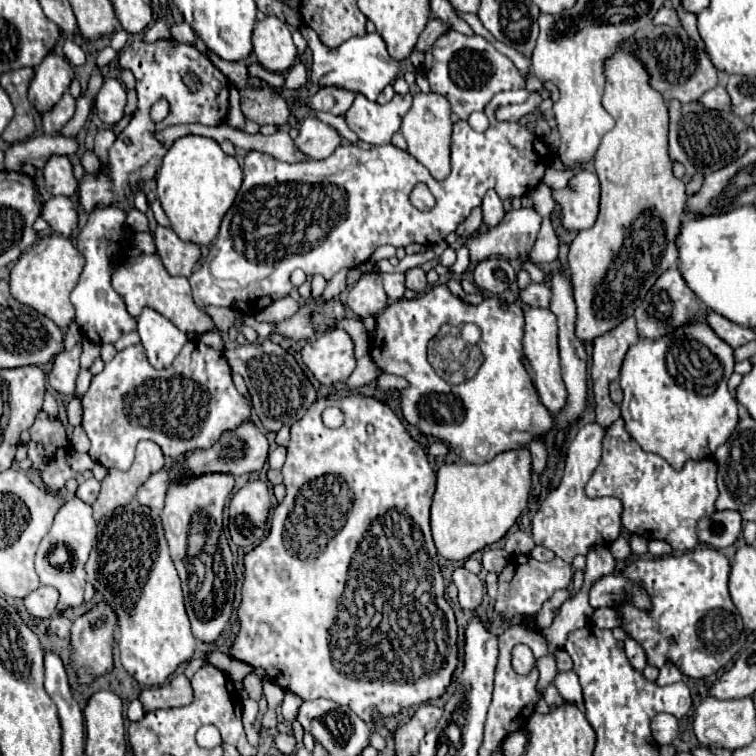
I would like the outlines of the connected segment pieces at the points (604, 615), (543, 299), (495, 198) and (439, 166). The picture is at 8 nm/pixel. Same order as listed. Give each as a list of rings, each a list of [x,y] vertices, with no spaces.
[[[597,609],[593,613],[591,621],[603,629],[615,629],[615,627],[619,627],[621,617],[619,617],[619,611],[615,611],[615,609]]]
[[[531,283],[527,289],[521,291],[521,301],[531,307],[549,307],[551,301],[549,283]]]
[[[489,189],[489,191],[485,193],[481,209],[483,209],[483,223],[485,223],[487,227],[495,227],[495,225],[503,219],[503,215],[505,215],[503,201],[501,201],[499,195],[495,193],[495,189]]]
[[[417,93],[415,99],[413,99],[413,107],[403,117],[401,133],[407,141],[407,151],[421,165],[425,165],[437,181],[443,181],[451,171],[451,165],[449,165],[451,129],[453,129],[453,121],[451,121],[449,101],[443,95],[437,95],[437,93]]]

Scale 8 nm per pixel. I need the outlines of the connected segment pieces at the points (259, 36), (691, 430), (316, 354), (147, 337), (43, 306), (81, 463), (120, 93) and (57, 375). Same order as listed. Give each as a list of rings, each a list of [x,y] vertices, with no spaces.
[[[275,15],[257,21],[253,29],[253,53],[267,71],[287,71],[297,57],[289,27]]]
[[[703,309],[695,323],[681,325],[667,337],[659,337],[655,341],[639,339],[629,347],[621,365],[621,387],[625,393],[621,403],[621,417],[625,419],[627,431],[645,451],[661,455],[677,469],[683,467],[687,459],[711,457],[715,449],[727,441],[737,425],[737,401],[727,389],[733,365],[733,349],[707,325]]]
[[[335,329],[317,341],[311,341],[303,349],[303,361],[313,371],[313,375],[331,385],[335,381],[347,381],[347,377],[355,369],[355,353],[353,339],[347,331]]]
[[[145,307],[143,313],[137,317],[137,325],[149,363],[155,369],[165,369],[167,365],[171,365],[181,347],[187,343],[187,335],[181,333],[169,319],[159,315],[155,309]]]
[[[51,235],[35,243],[29,251],[25,251],[17,263],[11,269],[9,275],[9,287],[15,301],[33,307],[41,315],[55,321],[61,329],[67,329],[67,325],[75,317],[75,309],[69,301],[71,289],[75,289],[79,273],[83,271],[83,255],[75,249],[71,239],[63,235]]]
[[[69,450],[66,462],[74,471],[92,470],[95,465],[95,462],[89,457],[88,453],[77,453],[74,450]]]
[[[105,79],[103,87],[99,89],[95,97],[95,109],[97,117],[105,125],[115,125],[123,119],[127,105],[127,91],[123,89],[119,79]]]
[[[75,345],[71,351],[63,351],[55,357],[53,369],[49,373],[49,385],[61,395],[75,395],[75,379],[79,375],[79,357],[81,345]]]

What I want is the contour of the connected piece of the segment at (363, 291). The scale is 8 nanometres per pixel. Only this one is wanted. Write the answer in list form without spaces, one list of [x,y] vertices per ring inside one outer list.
[[[379,273],[361,275],[361,279],[351,287],[347,295],[347,307],[361,319],[369,315],[379,315],[387,307],[387,295],[383,291],[381,275]]]

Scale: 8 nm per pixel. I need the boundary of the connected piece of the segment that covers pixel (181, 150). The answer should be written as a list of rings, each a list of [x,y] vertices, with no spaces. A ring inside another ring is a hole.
[[[199,135],[179,137],[163,157],[157,173],[157,195],[167,213],[173,231],[197,245],[209,245],[219,231],[223,215],[235,201],[241,189],[243,171],[233,155],[225,155],[217,141]]]

